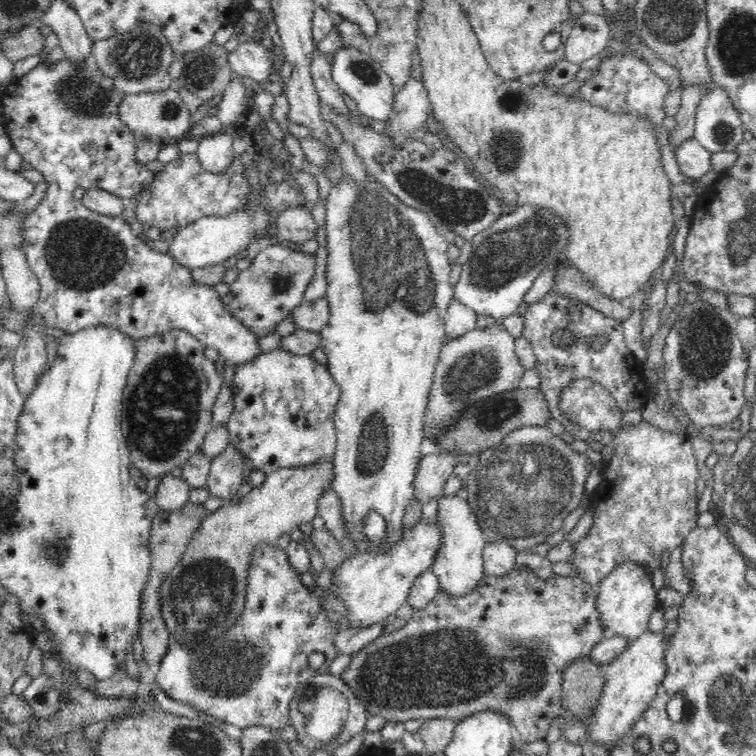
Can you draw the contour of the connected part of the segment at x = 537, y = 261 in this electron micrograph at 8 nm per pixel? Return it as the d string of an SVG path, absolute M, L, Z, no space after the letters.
M538 205L516 207L471 240L470 258L461 265L458 281L453 283L454 299L459 300L478 315L493 316L497 319L515 314L523 303L524 295L538 278L538 274L542 270L554 269L566 263L564 250L568 242L570 242L570 233L566 223L555 221L550 210L542 209Z

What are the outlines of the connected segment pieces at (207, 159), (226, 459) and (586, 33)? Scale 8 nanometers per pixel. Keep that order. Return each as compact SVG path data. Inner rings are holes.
M226 130L210 135L203 133L196 155L206 171L223 174L229 170L236 155L233 137L230 131Z
M230 444L222 454L212 458L210 474L206 480L206 491L210 496L222 499L232 499L242 486L244 474L244 454L234 445Z
M584 12L572 21L573 30L568 38L564 60L580 64L594 58L607 48L611 30L602 15Z

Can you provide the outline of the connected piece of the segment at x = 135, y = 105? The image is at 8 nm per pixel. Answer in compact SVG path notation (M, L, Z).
M174 90L154 93L132 94L123 98L119 114L121 121L135 134L155 140L181 138L183 134L194 131L190 122L191 113L180 94Z

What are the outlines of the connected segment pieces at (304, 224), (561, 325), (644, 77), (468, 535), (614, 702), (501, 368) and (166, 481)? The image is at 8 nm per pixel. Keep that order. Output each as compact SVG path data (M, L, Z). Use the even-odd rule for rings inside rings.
M288 208L278 212L276 230L278 241L298 247L316 238L318 224L312 219L312 213L305 208Z
M552 292L546 294L538 302L530 304L523 320L524 330L522 330L522 336L530 342L536 356L534 369L538 369L538 373L540 373L539 389L544 393L544 397L548 401L548 409L552 413L552 418L561 422L565 430L573 434L575 439L588 441L593 438L593 435L590 430L580 427L566 418L558 402L560 402L562 390L570 382L574 382L578 378L589 378L601 384L606 390L609 390L621 412L642 410L646 406L646 402L648 402L651 396L649 395L648 385L643 373L642 361L638 361L628 349L626 341L624 341L622 321L610 318L598 310L587 306L584 302Z
M625 55L624 57L607 57L602 64L599 65L598 72L590 79L584 80L583 86L575 93L576 99L590 102L593 106L602 106L606 108L610 114L612 113L638 113L644 115L654 131L656 131L656 142L662 153L662 163L664 171L671 180L671 184L682 184L688 182L688 176L684 176L680 171L676 155L669 145L669 136L671 131L663 127L664 100L668 96L670 89L668 83L659 79L647 64L634 55Z
M443 494L438 499L438 504L437 522L442 528L443 542L431 570L439 579L439 586L448 595L464 597L471 594L484 579L483 553L487 540L463 494Z
M650 629L643 632L636 640L629 642L626 651L623 651L612 663L604 666L604 673L606 673L606 684L604 690L600 694L598 704L596 704L594 711L590 714L590 724L586 726L588 739L597 744L606 746L614 746L620 738L626 733L630 732L635 722L648 710L649 702L654 700L658 686L662 684L664 676L666 676L666 660L665 651L670 645L670 637L664 636L663 633L656 633Z
M495 322L485 328L476 327L443 345L435 366L425 416L424 432L430 442L434 442L444 428L450 428L458 416L462 416L466 406L480 404L496 394L520 387L526 368L516 355L514 340L514 335Z
M164 474L159 478L157 492L152 500L156 501L159 509L164 511L181 510L188 502L191 486L182 478Z

